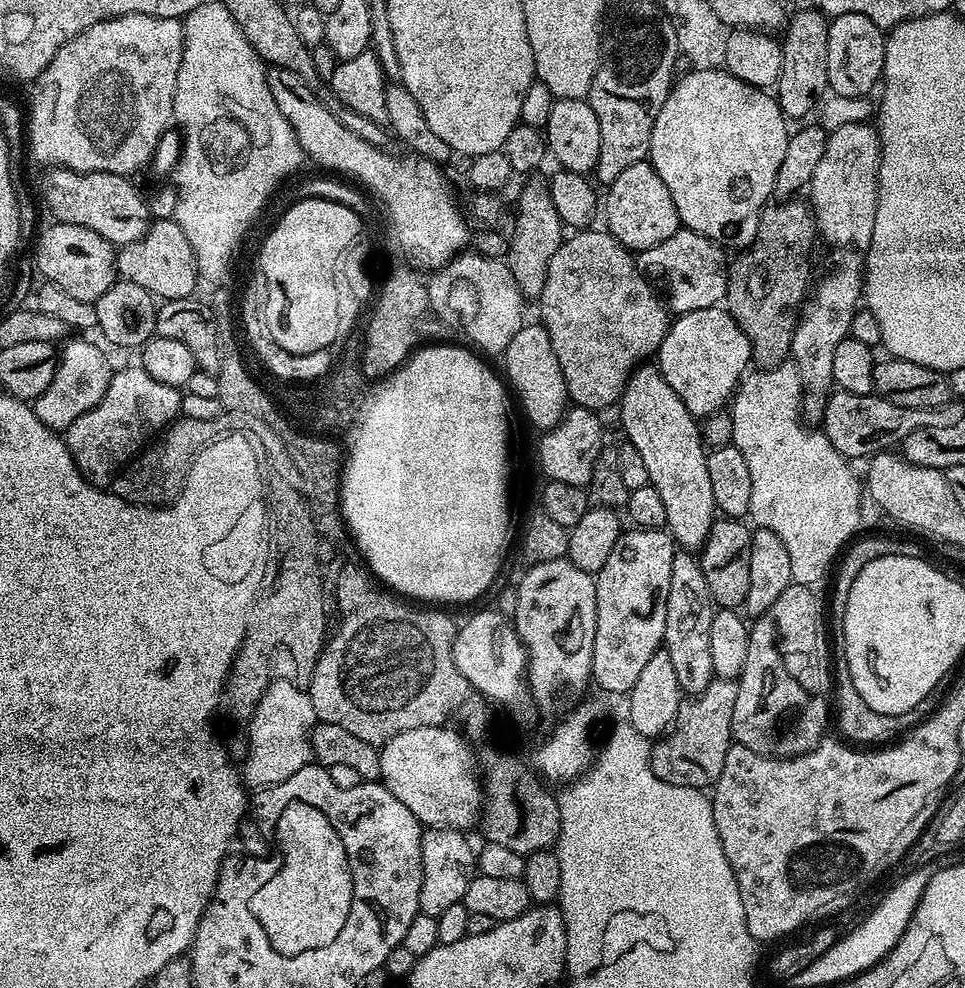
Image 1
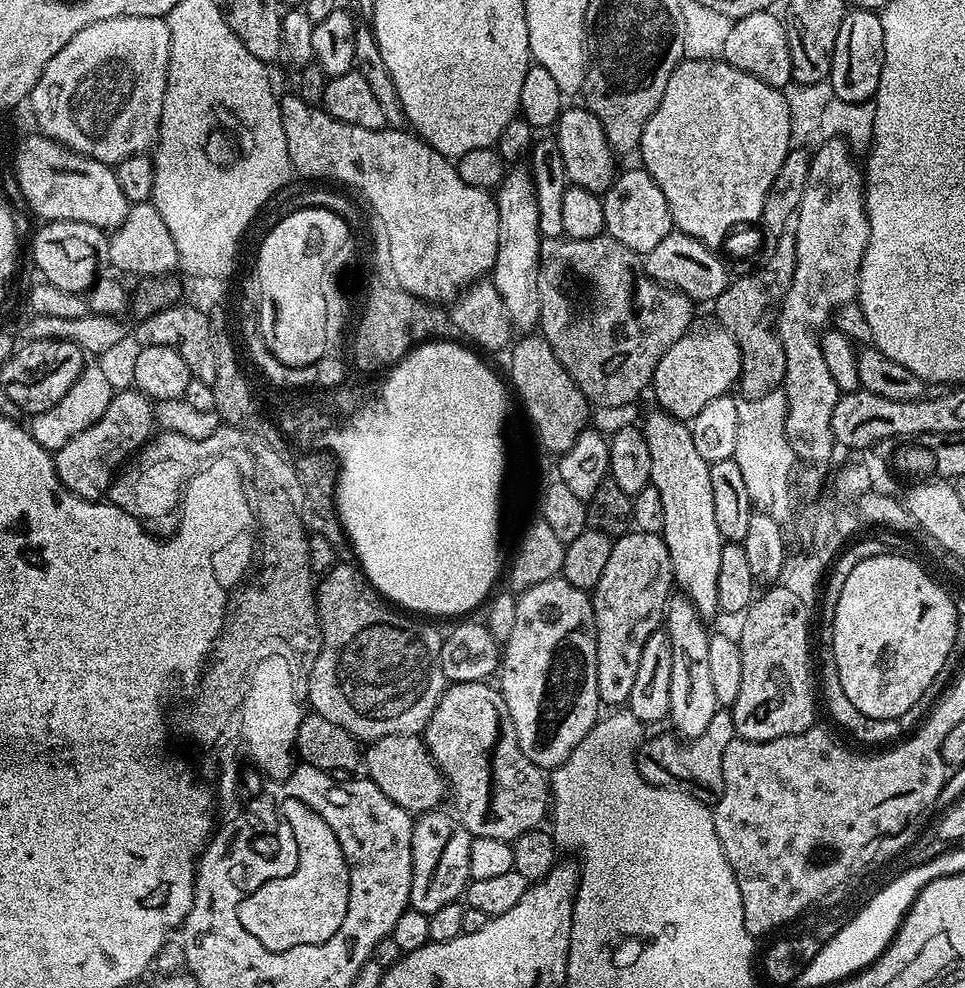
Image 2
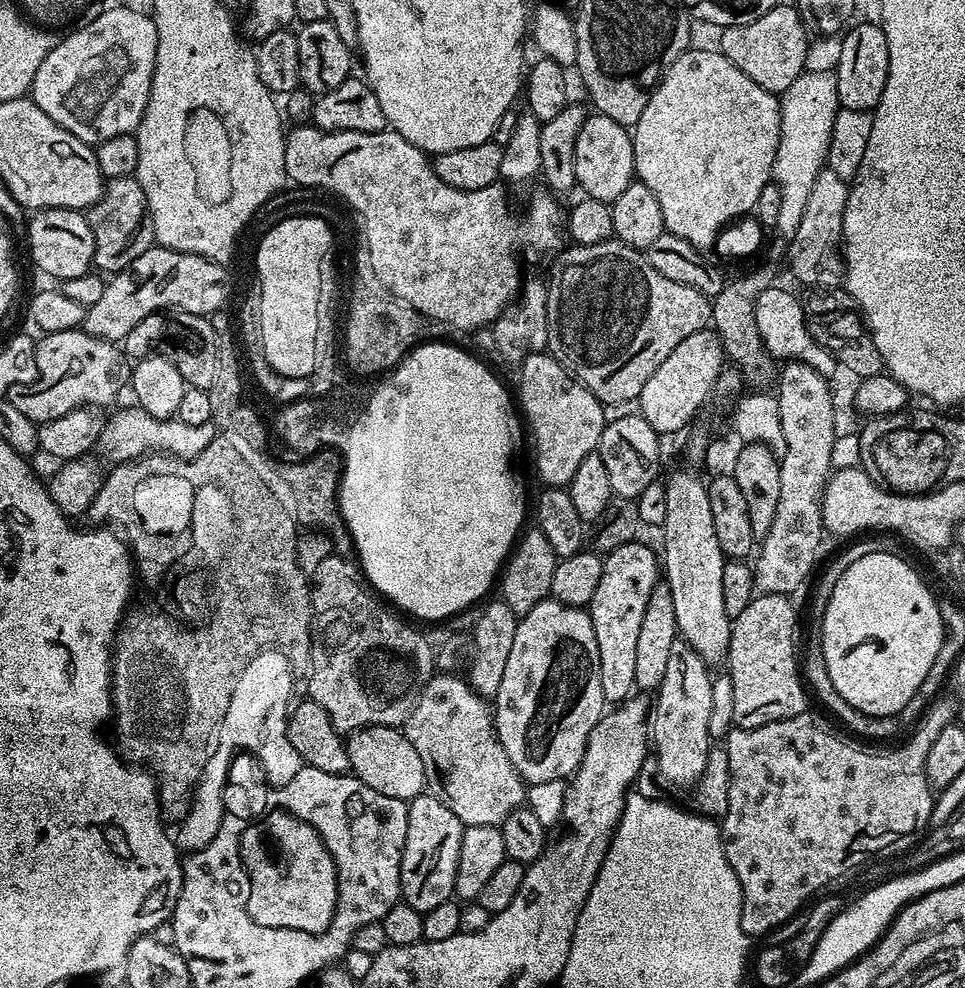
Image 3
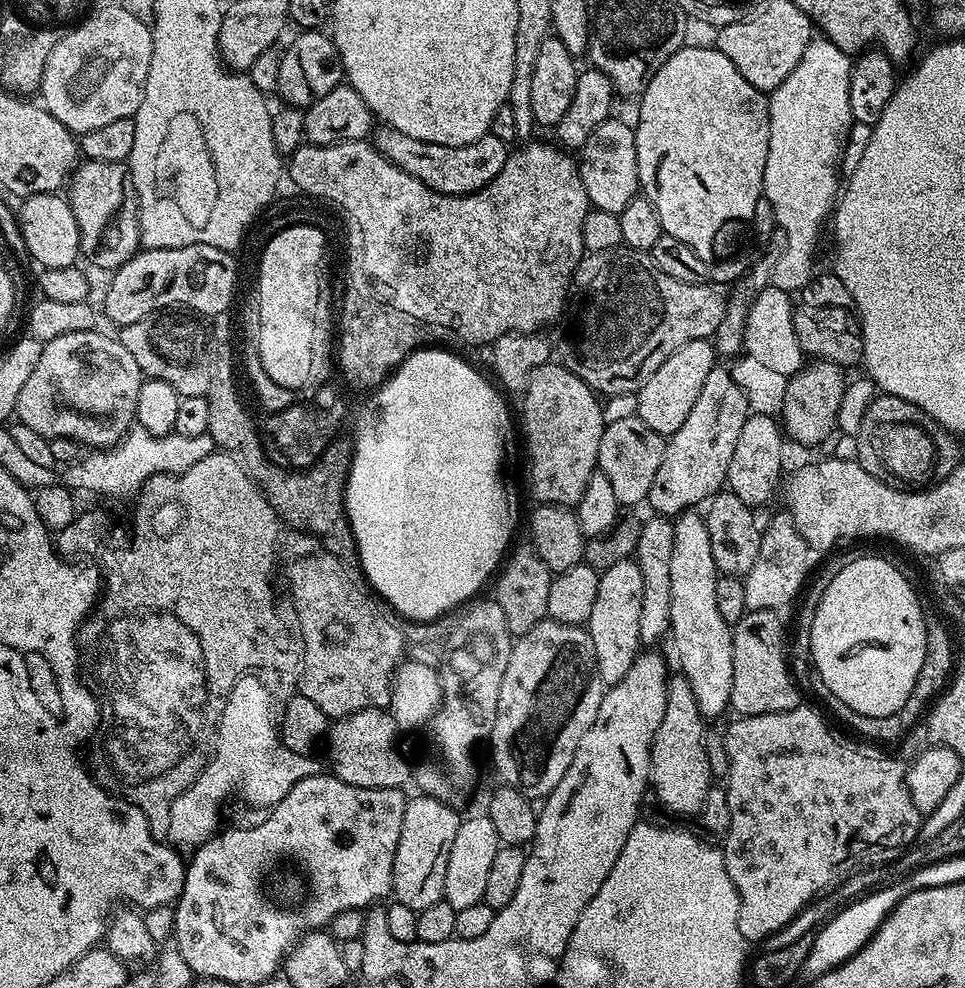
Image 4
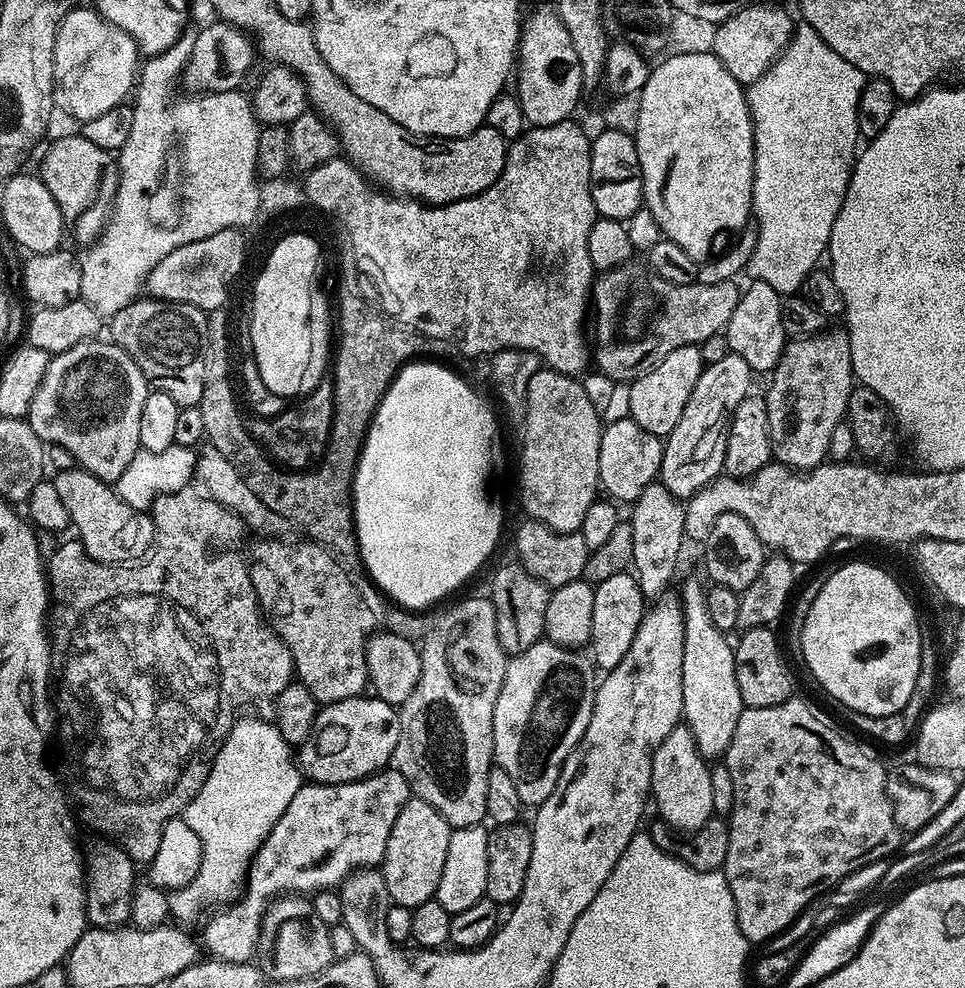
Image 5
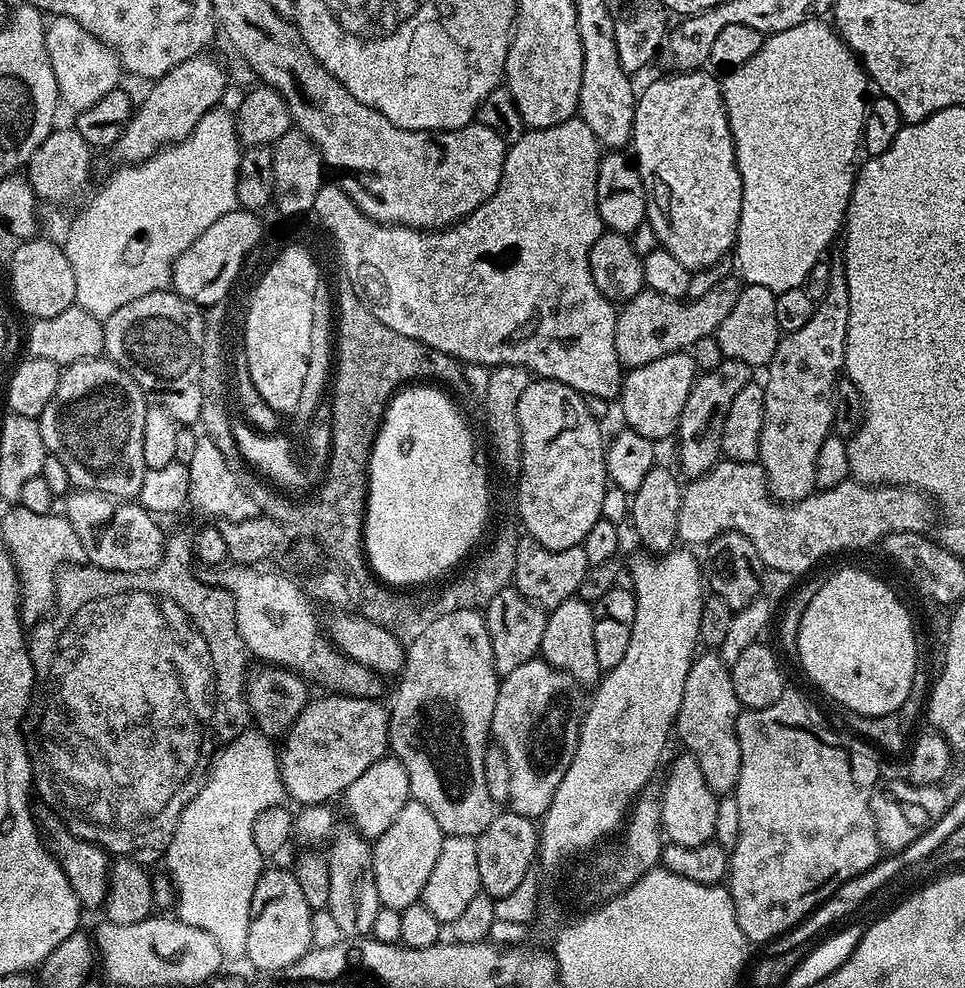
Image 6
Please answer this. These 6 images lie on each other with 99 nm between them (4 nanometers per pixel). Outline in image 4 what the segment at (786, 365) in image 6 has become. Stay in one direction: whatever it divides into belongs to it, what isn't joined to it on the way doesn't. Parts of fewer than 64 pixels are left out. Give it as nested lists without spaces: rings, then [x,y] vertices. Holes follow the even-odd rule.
[[[813,361],[787,379],[780,422],[785,435],[802,446],[814,446],[835,431],[840,400],[846,385],[839,365],[828,361]]]

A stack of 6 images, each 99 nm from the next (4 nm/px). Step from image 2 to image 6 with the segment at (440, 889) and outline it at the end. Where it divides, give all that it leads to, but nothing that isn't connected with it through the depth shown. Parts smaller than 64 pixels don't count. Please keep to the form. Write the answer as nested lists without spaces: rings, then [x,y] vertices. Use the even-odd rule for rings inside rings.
[[[409,799],[398,818],[390,822],[386,834],[375,837],[372,844],[374,858],[374,891],[378,894],[381,905],[401,912],[406,906],[417,903],[423,897],[424,887],[434,871],[434,862],[442,854],[442,842],[445,834],[438,826],[438,821],[421,802]]]

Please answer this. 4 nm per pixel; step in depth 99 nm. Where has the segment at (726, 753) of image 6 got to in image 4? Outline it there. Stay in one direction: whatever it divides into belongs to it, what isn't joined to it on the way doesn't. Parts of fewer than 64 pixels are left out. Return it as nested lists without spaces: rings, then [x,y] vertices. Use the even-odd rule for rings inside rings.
[[[696,510],[680,513],[674,520],[674,554],[670,554],[670,641],[676,647],[679,671],[694,690],[700,715],[720,716],[730,708],[730,686],[734,678],[732,628],[718,614],[714,582],[718,571],[710,551],[710,530]]]

